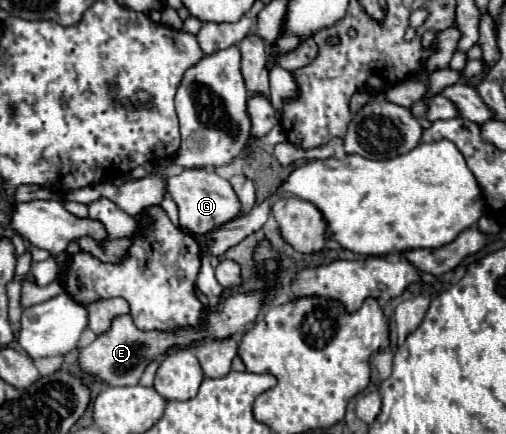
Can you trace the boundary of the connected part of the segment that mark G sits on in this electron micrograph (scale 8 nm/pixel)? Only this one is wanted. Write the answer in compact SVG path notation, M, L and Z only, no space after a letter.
M206 167L182 169L178 175L166 177L166 193L178 205L180 227L188 233L208 233L210 229L228 223L240 213L240 203L230 183Z

